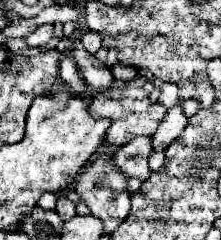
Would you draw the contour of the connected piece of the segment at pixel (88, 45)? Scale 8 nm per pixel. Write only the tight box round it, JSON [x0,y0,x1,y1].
[81,32,101,54]

